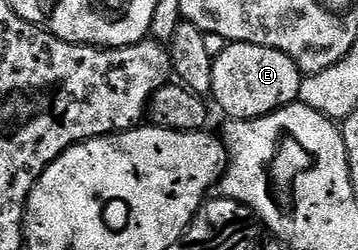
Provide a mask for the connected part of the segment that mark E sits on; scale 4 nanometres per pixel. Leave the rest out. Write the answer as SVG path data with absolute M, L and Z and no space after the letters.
M231 42L213 55L212 88L210 94L227 119L262 118L282 106L298 101L302 87L302 69L284 52L260 44Z

